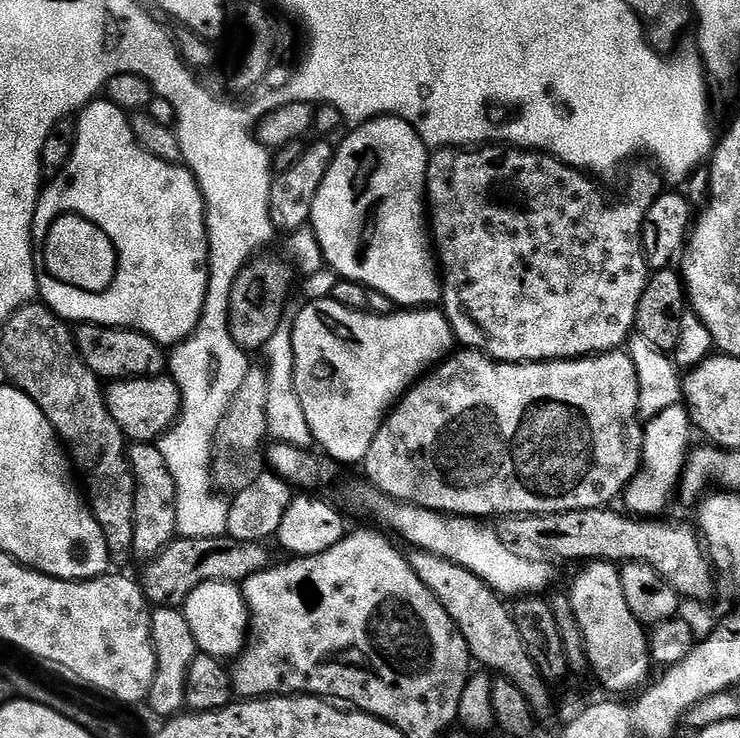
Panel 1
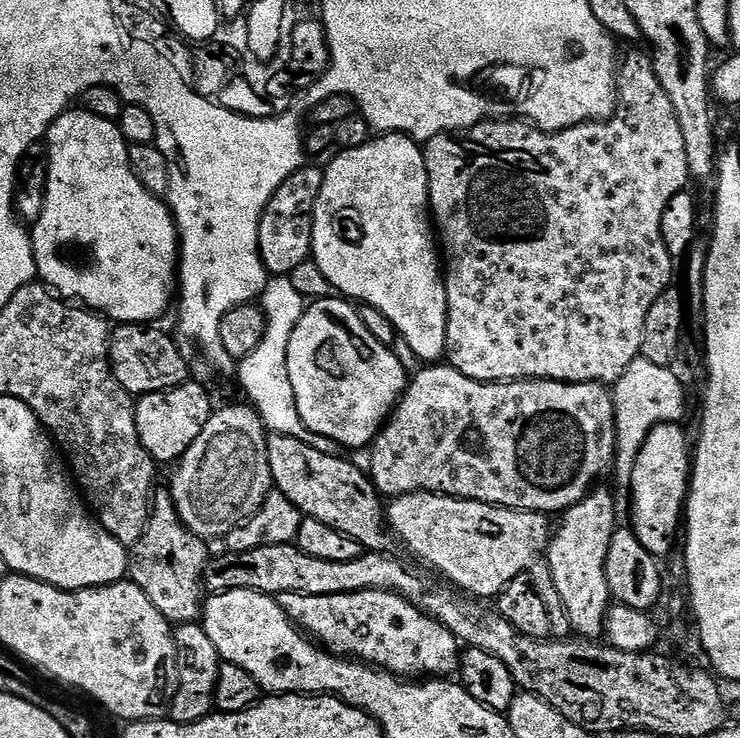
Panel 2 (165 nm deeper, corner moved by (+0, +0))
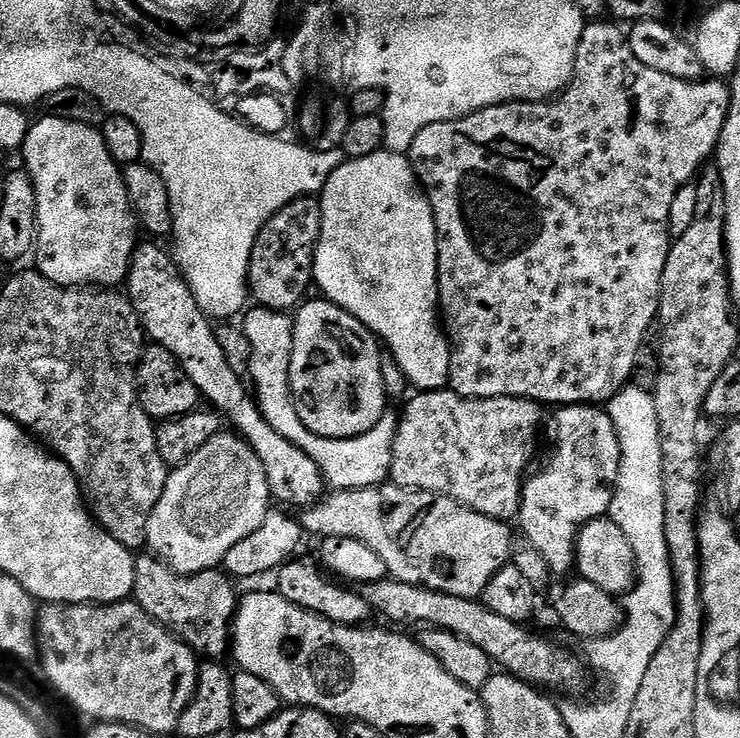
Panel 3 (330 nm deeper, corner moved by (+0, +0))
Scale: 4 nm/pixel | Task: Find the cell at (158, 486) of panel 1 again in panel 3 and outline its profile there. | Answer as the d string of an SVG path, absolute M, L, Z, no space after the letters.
M147 554L137 555L134 566L134 586L132 596L134 602L146 614L150 614L163 628L167 628L174 636L179 636L189 648L204 658L224 658L230 652L232 638L232 622L236 618L238 592L232 589L233 581L223 571L196 572L192 576L181 576L170 565L165 564L159 556Z

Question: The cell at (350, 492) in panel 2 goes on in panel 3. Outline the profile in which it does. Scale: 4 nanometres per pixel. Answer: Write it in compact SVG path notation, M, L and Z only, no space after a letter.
M141 241L132 255L128 267L126 292L137 312L147 339L154 344L161 344L190 374L190 382L198 386L201 397L225 421L228 420L233 429L247 440L262 462L262 470L266 470L268 489L272 491L273 501L281 500L284 504L315 504L325 495L326 485L318 466L310 454L306 454L298 446L286 442L278 430L270 426L256 405L255 395L250 391L245 377L239 376L226 362L226 354L222 354L222 346L218 346L216 328L213 321L205 316L198 306L190 286L184 281L180 268L176 265L173 253L159 248L155 241Z

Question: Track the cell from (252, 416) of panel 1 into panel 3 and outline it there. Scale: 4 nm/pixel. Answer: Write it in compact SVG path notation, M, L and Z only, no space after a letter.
M221 430L217 436L210 438L210 442L206 442L206 446L202 446L202 450L198 450L198 454L169 471L162 498L158 498L158 506L154 506L148 519L147 547L181 576L219 569L235 544L262 526L272 503L266 470L262 470L258 454L243 436L232 430Z

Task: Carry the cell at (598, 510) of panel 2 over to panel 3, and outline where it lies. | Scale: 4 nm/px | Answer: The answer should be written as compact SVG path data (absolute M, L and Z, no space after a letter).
M569 404L567 406L560 406L555 409L556 417L552 420L552 429L547 429L546 436L552 439L552 457L548 460L548 465L545 466L541 472L533 471L531 475L525 479L524 489L520 495L520 515L518 523L523 535L534 546L538 546L538 554L542 554L542 558L546 558L546 566L549 573L567 577L568 571L573 571L576 568L576 539L581 530L584 529L592 520L598 520L608 515L608 507L612 501L612 491L616 488L616 479L618 478L618 470L620 469L620 447L618 446L618 434L614 430L614 422L610 422L607 411L600 406L589 406L587 404Z

